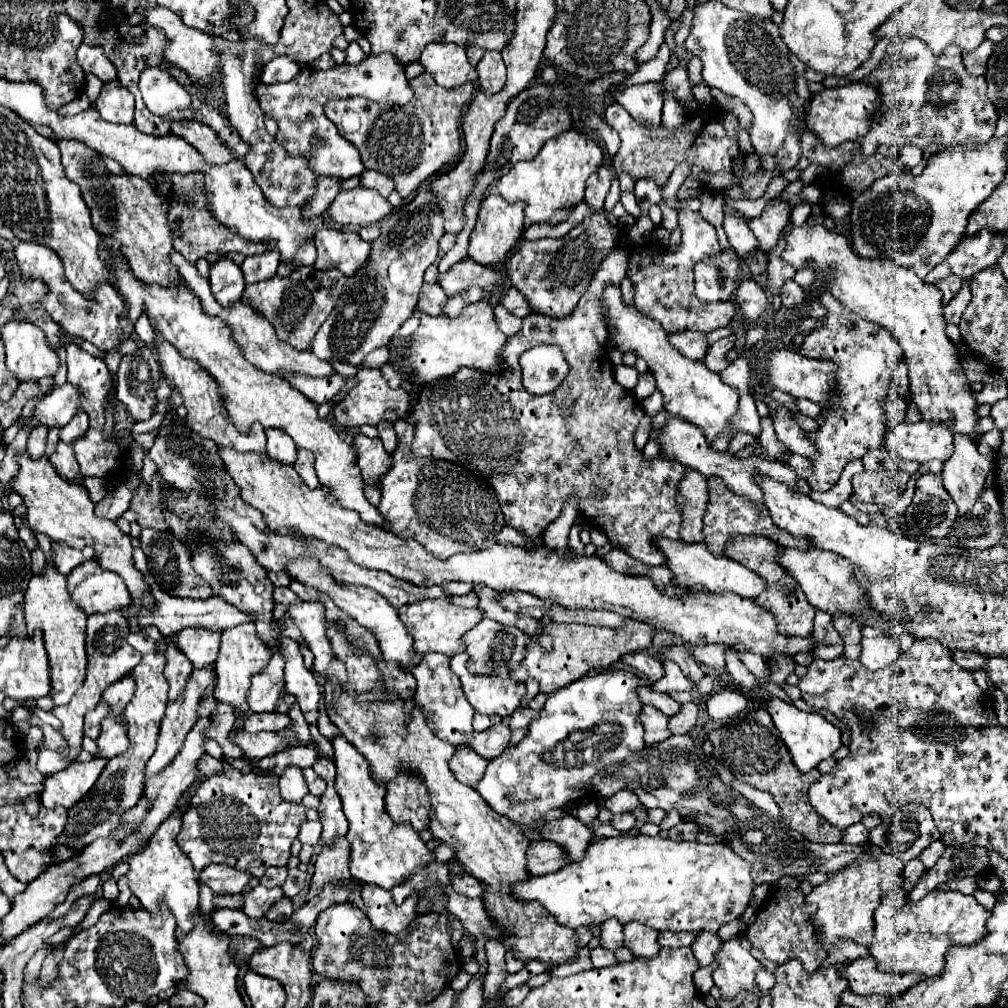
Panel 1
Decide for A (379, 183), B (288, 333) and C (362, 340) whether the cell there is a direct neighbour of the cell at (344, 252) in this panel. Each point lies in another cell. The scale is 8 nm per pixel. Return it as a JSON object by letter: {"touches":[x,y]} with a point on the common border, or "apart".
{"A":"apart","B":{"touches":[331,268]},"C":{"touches":[364,264]}}

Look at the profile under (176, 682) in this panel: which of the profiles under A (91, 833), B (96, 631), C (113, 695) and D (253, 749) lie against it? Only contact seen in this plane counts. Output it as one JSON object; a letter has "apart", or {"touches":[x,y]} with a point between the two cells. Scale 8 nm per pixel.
{"A":{"touches":[164,668]},"B":"apart","C":"apart","D":"apart"}

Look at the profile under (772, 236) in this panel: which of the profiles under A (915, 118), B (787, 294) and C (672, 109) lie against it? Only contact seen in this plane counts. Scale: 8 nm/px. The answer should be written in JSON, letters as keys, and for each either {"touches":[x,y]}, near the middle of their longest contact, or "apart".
{"A":"apart","B":"apart","C":"apart"}

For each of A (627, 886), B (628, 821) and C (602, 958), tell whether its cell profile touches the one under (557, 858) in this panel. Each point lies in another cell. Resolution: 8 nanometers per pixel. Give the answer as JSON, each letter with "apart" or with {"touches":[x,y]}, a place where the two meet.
{"A":{"touches":[548,873]},"B":"apart","C":"apart"}

